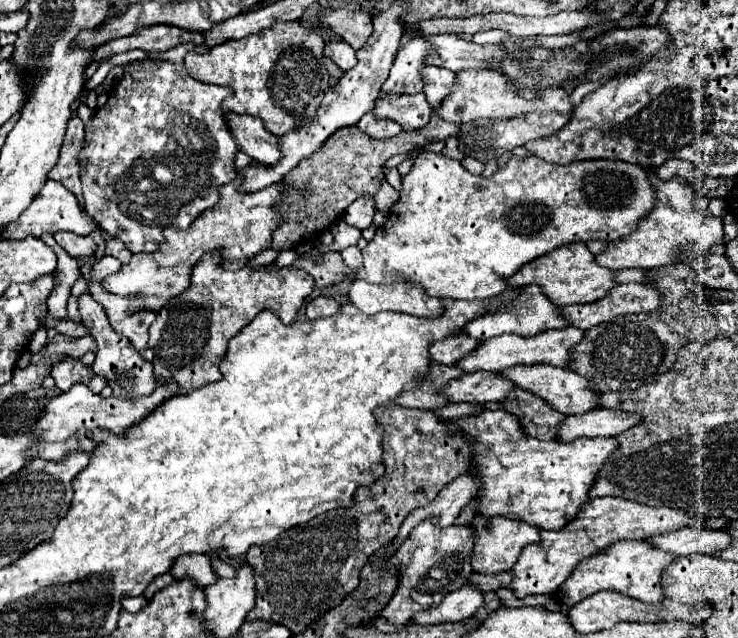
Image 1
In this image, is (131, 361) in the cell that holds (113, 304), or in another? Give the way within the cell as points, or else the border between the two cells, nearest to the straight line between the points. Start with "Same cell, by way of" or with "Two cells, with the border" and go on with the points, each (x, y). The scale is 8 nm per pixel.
Two cells, with the border (89, 293), (107, 312), (111, 327), (118, 334), (125, 335), (137, 348), (137, 351), (140, 352)

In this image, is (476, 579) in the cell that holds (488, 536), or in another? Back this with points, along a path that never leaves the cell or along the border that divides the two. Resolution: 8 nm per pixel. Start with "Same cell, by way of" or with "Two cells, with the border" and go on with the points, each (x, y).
Two cells, with the border (474, 572), (483, 575), (498, 575), (513, 570)

